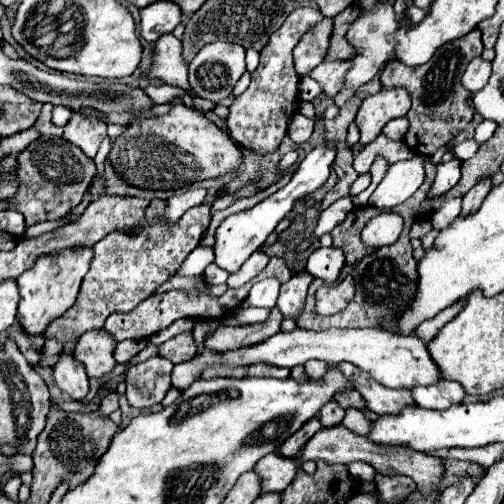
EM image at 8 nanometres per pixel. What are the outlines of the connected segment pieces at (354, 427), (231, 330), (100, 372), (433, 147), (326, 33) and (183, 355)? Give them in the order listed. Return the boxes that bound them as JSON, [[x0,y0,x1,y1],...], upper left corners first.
[[342,408,371,436],[206,308,280,352],[72,330,116,378],[380,28,484,156],[294,18,334,76],[160,330,197,364]]

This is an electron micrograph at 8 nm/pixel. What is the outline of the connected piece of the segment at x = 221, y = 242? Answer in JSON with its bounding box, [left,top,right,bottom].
[214,142,336,272]

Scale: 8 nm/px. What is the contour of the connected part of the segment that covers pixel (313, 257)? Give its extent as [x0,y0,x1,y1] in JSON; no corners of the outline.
[306,248,344,282]

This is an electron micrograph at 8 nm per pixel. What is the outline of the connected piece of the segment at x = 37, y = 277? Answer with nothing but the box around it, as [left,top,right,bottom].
[18,246,94,334]

